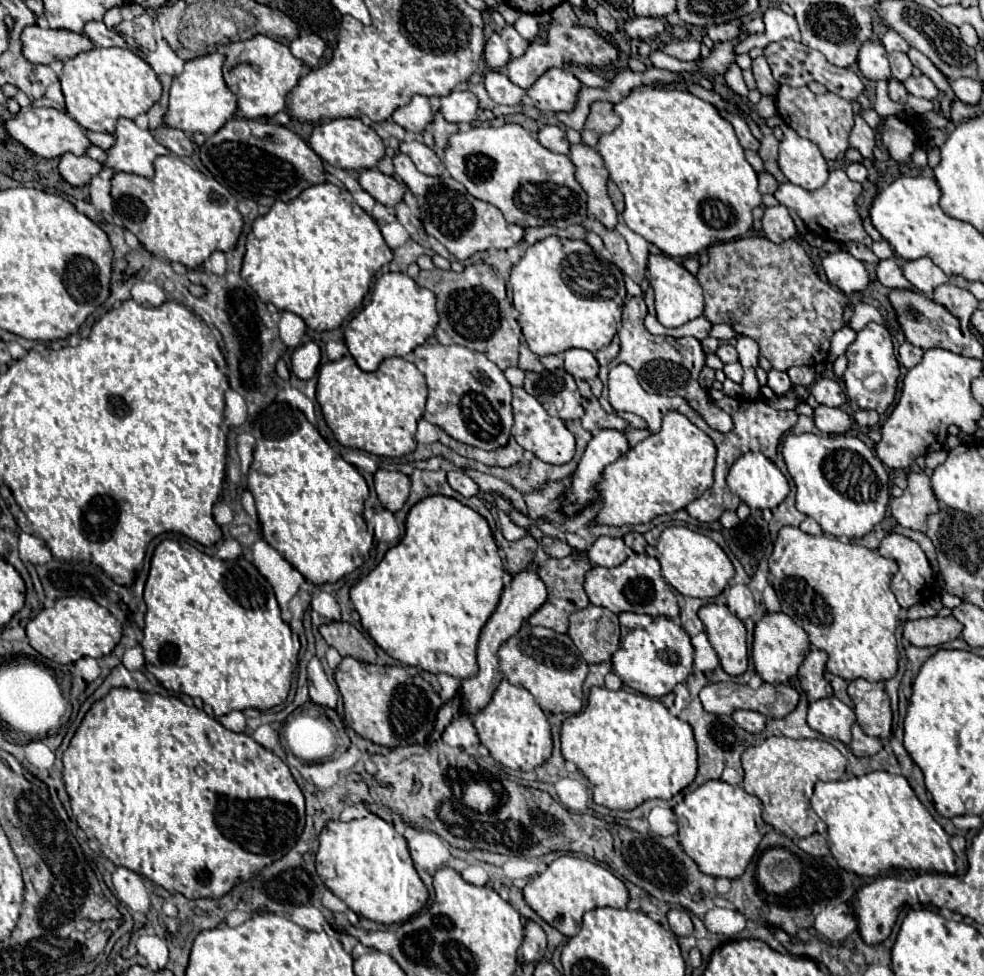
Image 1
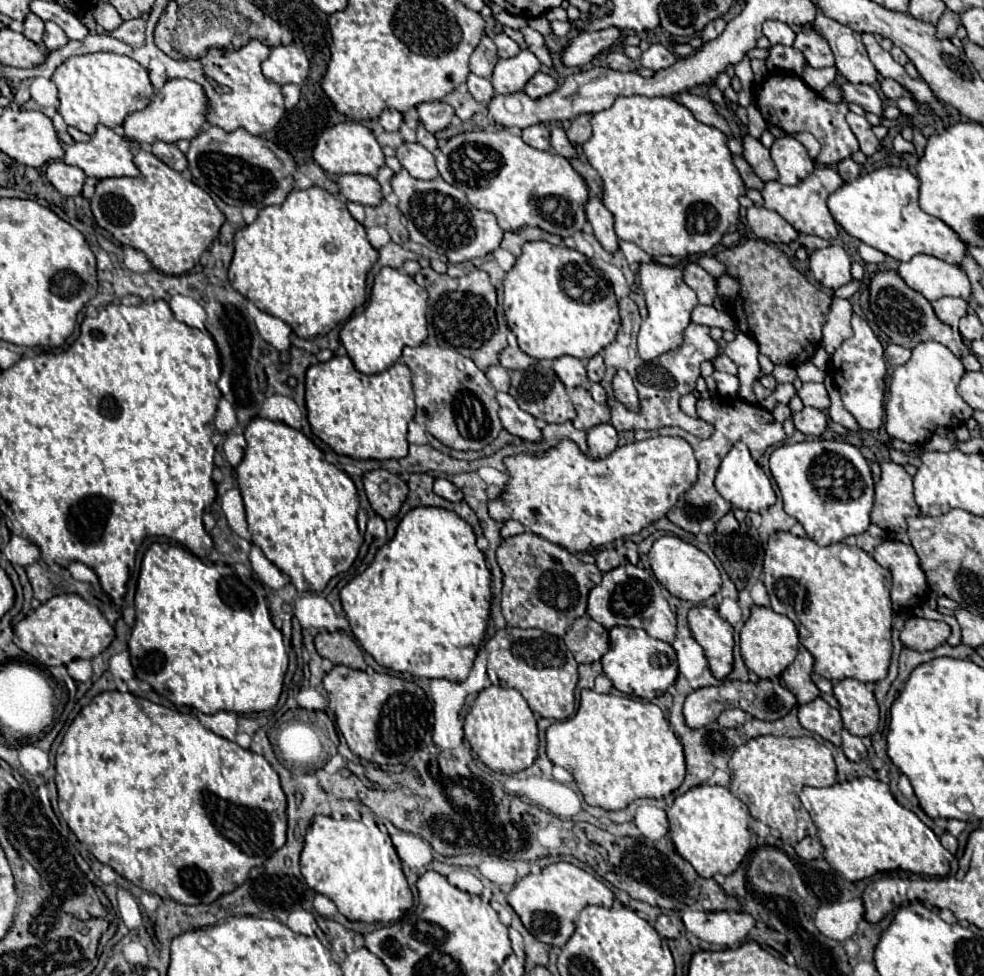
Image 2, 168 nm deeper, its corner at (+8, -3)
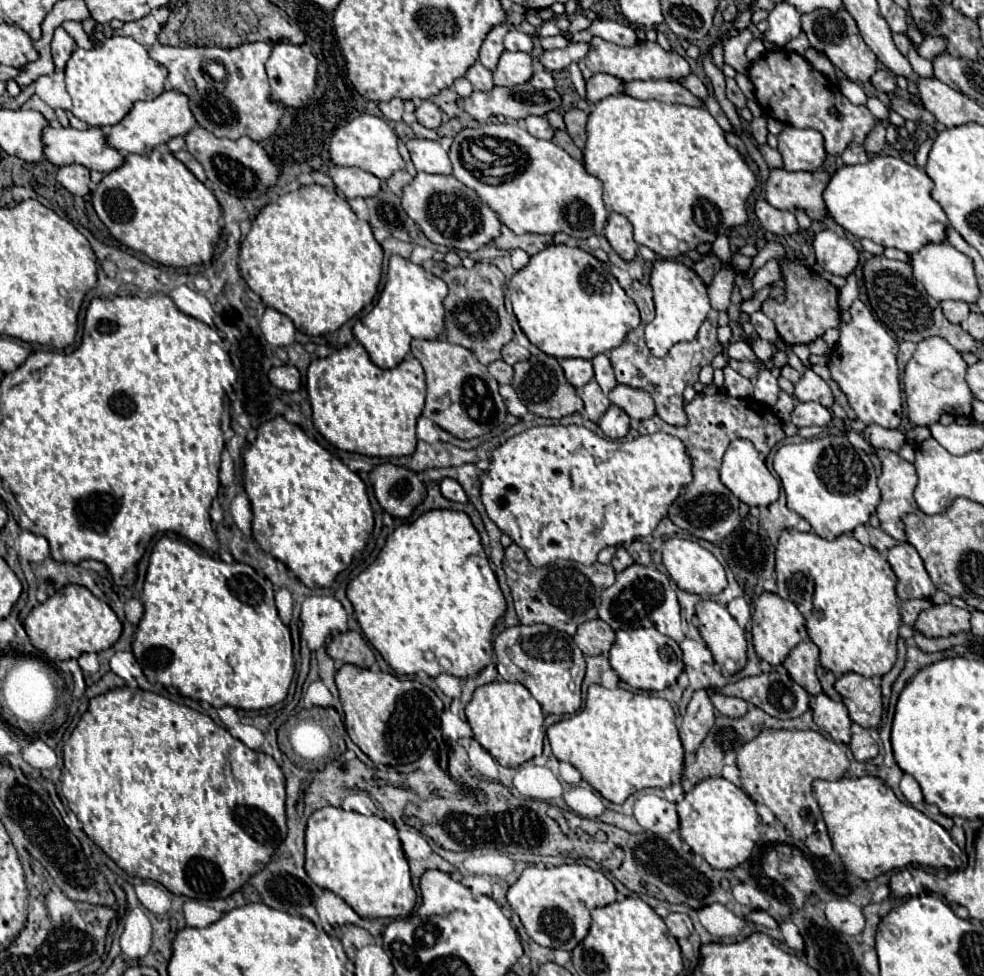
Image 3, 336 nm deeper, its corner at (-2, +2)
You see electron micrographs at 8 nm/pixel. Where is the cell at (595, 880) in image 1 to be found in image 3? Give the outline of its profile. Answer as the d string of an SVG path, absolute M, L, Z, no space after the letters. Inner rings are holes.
M562 864L554 868L528 866L506 894L518 912L528 936L546 948L574 950L590 928L590 910L616 902L614 884L600 872L584 864Z

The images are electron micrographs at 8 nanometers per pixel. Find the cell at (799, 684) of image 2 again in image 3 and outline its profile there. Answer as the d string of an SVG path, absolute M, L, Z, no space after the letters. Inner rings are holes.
M800 642L786 658L784 668L788 670L790 678L800 684L808 694L816 696L822 692L820 680L816 676L816 666L818 666L818 654L820 650L816 648L814 642Z

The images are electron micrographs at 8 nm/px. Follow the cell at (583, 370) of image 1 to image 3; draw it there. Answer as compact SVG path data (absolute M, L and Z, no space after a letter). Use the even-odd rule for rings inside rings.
M564 358L562 368L564 368L564 374L566 374L568 382L574 388L580 388L580 386L588 384L594 378L592 362L584 360L584 358Z

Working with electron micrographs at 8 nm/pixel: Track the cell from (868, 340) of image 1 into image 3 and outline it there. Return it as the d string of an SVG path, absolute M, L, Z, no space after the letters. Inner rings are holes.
M854 300L850 306L852 320L840 326L840 342L830 354L830 372L840 390L848 396L850 408L864 424L880 424L882 428L896 428L902 420L902 394L898 384L896 352L898 342L886 326L864 306Z

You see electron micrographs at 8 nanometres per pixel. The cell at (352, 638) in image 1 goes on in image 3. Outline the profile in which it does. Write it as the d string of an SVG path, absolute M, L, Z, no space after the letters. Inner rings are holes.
M352 630L336 634L332 638L332 642L326 646L326 652L334 660L340 660L344 664L354 664L354 666L368 668L368 670L378 668L374 652L366 644L366 640L358 632L352 632Z

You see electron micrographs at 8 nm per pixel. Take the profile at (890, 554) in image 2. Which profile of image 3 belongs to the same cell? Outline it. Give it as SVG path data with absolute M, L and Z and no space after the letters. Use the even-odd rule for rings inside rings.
M900 542L888 550L888 562L898 576L896 594L902 602L914 598L932 598L936 594L936 586L932 584L922 558L916 548L908 542Z

